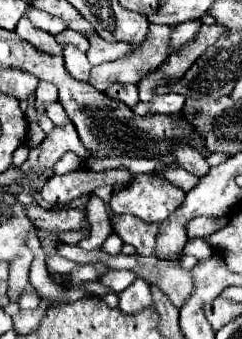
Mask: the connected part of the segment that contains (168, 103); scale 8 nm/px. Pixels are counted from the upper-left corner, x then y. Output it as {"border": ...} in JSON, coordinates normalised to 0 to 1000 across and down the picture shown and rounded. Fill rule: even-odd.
{"border":[[[674,274],[674,280],[649,280],[624,304],[566,304],[550,316],[550,333],[558,339],[607,339],[607,333],[740,333],[756,322],[756,304],[764,304],[764,286],[756,280],[731,280],[731,274]]]}

